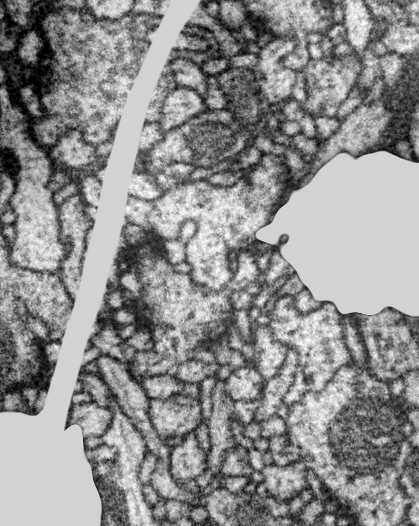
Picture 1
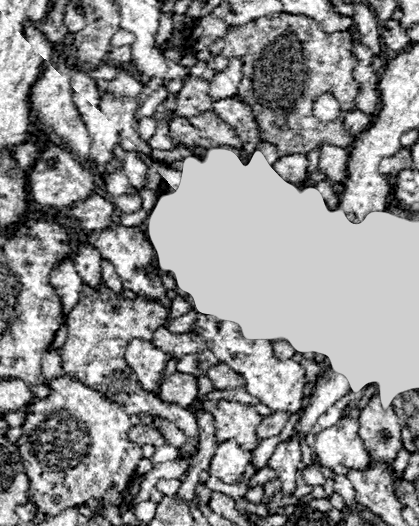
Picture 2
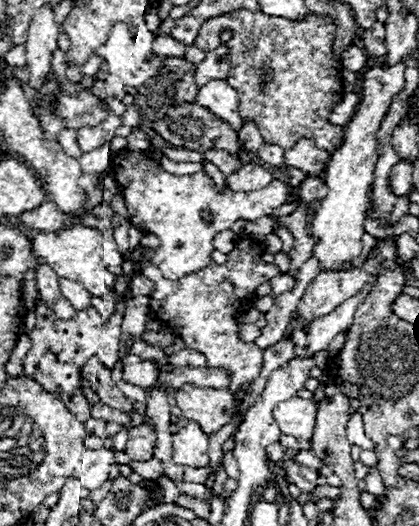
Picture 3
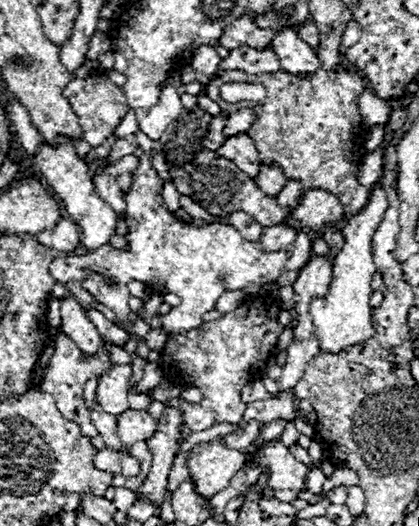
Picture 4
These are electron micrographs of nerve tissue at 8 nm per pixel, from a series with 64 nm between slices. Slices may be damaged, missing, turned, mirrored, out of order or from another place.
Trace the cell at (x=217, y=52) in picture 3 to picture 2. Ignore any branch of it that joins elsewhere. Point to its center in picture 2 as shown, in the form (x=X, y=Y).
(x=225, y=85)

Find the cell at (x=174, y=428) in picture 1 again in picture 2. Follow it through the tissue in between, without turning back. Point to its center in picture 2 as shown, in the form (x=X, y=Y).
(x=232, y=419)

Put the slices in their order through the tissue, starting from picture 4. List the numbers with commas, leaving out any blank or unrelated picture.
4, 1, 3, 2

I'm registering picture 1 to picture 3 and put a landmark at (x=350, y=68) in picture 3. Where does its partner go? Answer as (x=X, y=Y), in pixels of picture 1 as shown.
(x=30, y=64)

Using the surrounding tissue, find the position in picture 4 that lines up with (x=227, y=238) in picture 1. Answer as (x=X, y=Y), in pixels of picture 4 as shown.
(x=178, y=280)

